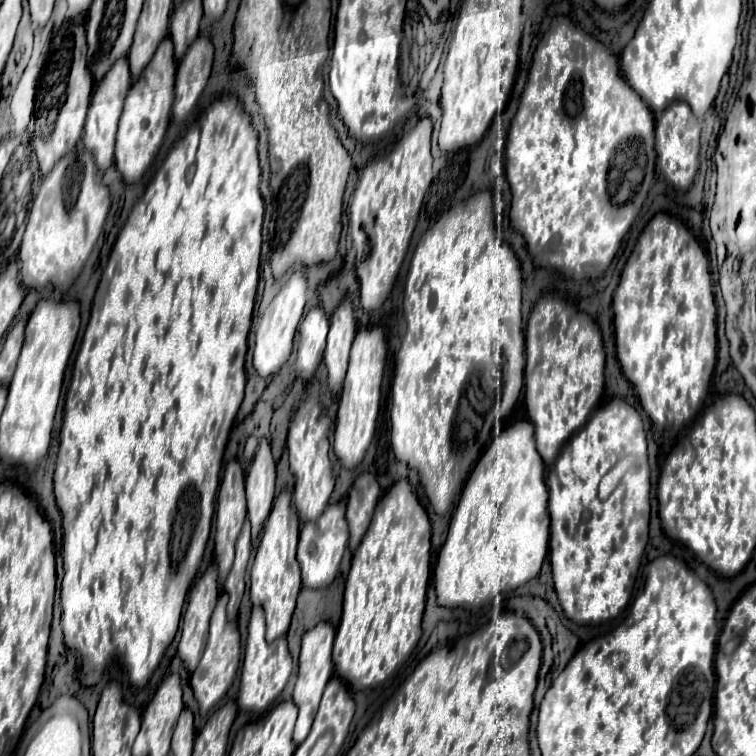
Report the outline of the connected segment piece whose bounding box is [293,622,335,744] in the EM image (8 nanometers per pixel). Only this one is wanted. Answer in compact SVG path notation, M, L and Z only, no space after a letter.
M319 622L315 628L307 630L303 640L301 640L301 656L299 656L299 678L295 684L295 692L293 692L293 702L299 708L299 716L295 722L295 732L293 732L293 742L301 744L313 724L321 694L325 690L325 684L329 682L331 674L333 674L333 662L331 662L331 646L333 646L333 638L335 638L335 628L329 622Z

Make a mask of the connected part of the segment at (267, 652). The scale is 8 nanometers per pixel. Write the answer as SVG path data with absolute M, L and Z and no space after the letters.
M251 608L249 628L247 628L247 646L241 666L241 680L239 680L239 696L237 704L241 710L247 710L251 714L263 714L269 710L273 700L281 694L285 688L289 676L291 676L291 654L287 650L287 636L279 636L279 640L265 642L265 636L261 632L261 614L259 608Z

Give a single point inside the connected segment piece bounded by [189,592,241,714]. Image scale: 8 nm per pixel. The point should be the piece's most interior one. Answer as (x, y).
(218, 665)

